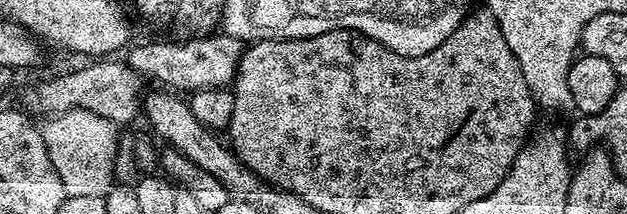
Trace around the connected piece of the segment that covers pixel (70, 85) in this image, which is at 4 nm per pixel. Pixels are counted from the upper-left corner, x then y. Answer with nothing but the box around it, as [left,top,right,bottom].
[35,61,141,124]

